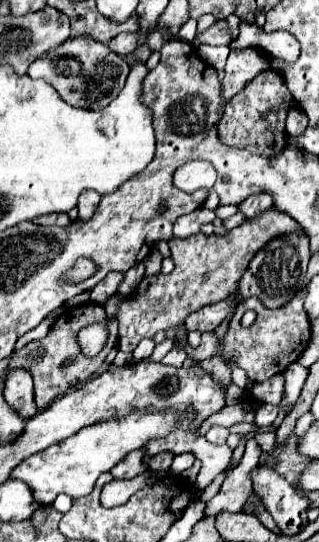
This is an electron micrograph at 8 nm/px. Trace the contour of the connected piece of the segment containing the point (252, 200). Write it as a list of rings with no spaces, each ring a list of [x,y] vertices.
[[[255,194],[255,196],[245,198],[245,200],[239,204],[239,212],[241,212],[245,218],[253,218],[253,214],[265,212],[265,208],[273,208],[273,200],[271,200],[269,194]]]

